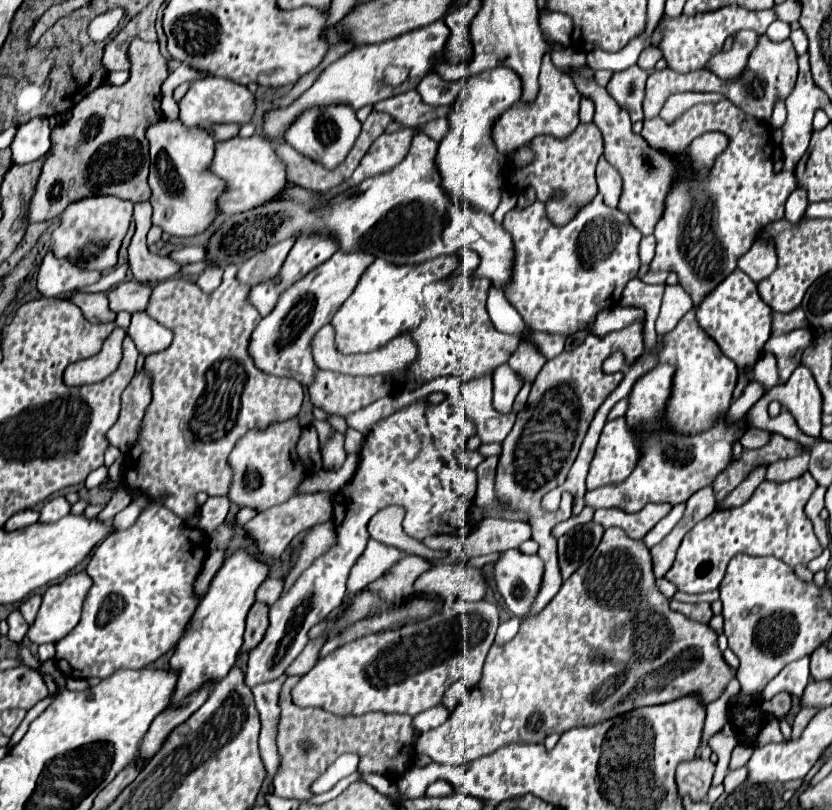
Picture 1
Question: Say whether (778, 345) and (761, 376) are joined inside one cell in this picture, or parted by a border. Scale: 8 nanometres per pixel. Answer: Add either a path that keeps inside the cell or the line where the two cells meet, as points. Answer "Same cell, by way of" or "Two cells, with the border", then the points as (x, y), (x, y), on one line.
Two cells, with the border (763, 352), (771, 352), (772, 354), (774, 354), (774, 356), (776, 356), (776, 360), (779, 366), (779, 375), (781, 383)

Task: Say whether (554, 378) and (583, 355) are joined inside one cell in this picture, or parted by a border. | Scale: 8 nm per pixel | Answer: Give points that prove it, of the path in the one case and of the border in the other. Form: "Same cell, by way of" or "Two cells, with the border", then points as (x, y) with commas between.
Same cell, by way of (558, 376), (577, 353)

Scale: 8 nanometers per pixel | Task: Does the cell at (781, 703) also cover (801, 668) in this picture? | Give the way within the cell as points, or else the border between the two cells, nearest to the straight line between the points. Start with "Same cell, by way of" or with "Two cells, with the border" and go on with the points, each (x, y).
Two cells, with the border (765, 699), (769, 701), (782, 691), (789, 692), (792, 695)

